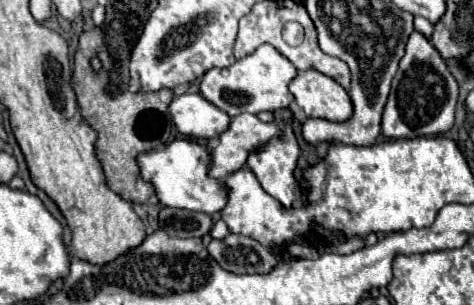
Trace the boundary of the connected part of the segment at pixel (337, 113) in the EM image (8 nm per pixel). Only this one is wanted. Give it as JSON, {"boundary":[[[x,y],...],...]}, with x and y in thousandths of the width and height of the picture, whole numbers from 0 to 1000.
{"boundary":[[[667,226],[629,233],[612,266],[612,305],[646,384],[730,397],[743,377],[743,331],[726,285]]]}

